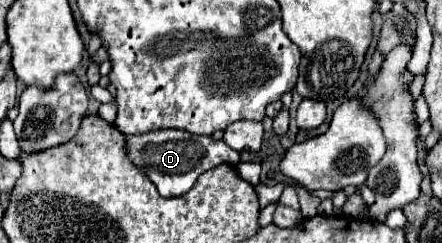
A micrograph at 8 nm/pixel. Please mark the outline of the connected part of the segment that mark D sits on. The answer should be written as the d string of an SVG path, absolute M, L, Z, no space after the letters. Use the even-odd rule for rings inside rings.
M166 129L166 131L148 131L142 135L128 135L128 155L130 159L146 171L150 181L156 185L162 197L174 197L186 193L200 173L228 163L236 165L240 161L240 153L228 147L224 141L216 141L210 135L190 135L188 131Z

